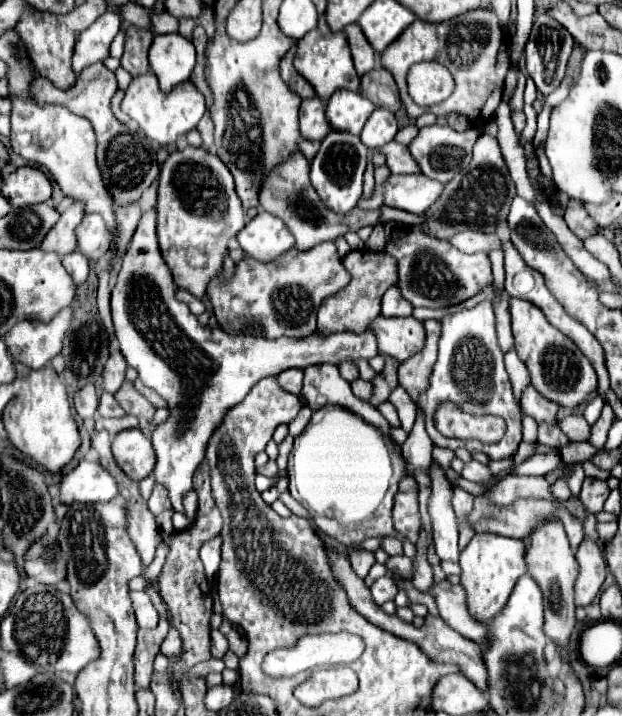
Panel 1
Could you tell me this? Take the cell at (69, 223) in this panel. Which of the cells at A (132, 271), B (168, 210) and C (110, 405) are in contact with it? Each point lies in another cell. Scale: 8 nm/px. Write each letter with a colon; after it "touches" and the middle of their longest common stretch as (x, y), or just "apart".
A: apart
B: apart
C: apart

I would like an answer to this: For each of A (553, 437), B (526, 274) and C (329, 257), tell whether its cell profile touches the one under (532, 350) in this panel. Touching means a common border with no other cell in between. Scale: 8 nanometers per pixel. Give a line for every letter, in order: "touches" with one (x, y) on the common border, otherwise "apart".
A: apart
B: touches (564, 334)
C: apart

